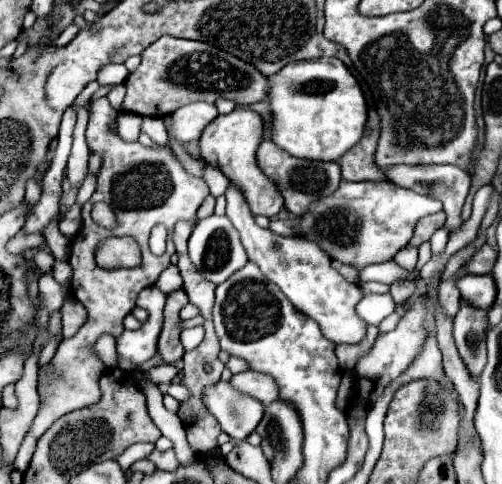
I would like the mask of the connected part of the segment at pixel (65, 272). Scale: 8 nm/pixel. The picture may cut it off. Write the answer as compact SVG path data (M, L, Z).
M56 260L54 266L52 266L52 274L54 274L56 282L60 282L62 286L68 286L70 284L70 276L72 276L72 268L70 268L68 262Z

